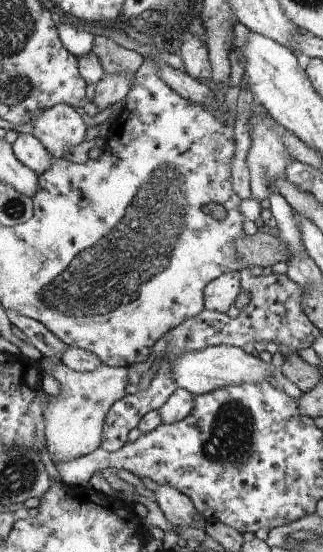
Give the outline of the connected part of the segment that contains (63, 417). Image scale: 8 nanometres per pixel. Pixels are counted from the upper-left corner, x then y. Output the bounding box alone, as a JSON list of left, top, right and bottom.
[45,359,128,462]

